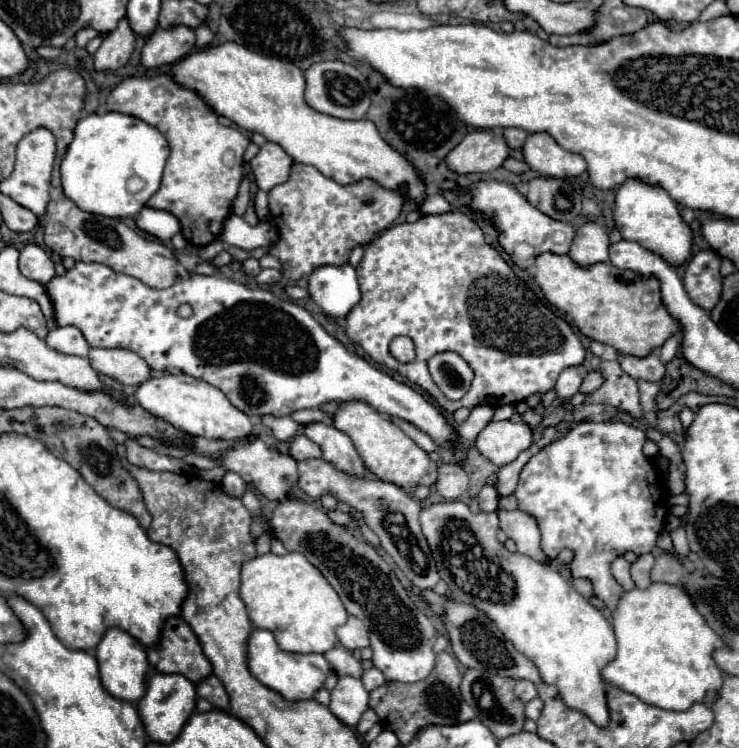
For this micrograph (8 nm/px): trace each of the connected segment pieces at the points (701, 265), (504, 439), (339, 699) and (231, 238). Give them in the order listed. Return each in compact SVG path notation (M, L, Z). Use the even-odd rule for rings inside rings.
M699 251L691 257L685 269L683 285L689 299L705 311L711 311L721 297L723 277L719 273L721 257L709 251Z
M491 421L477 435L477 449L491 463L503 467L533 445L533 431L525 421Z
M341 677L337 687L331 691L331 703L329 709L341 723L355 727L363 711L369 707L369 693L365 691L361 679L353 677Z
M231 213L229 219L225 221L223 231L221 231L221 239L229 245L251 251L251 249L257 249L257 247L275 245L279 241L279 233L271 223L259 223L255 227L251 227L241 217Z

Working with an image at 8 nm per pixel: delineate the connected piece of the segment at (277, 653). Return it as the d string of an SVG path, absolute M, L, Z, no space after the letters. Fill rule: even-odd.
M253 629L249 637L249 669L251 673L269 689L277 691L287 701L307 701L313 699L315 693L325 685L329 677L329 663L323 655L295 655L279 649L271 631Z

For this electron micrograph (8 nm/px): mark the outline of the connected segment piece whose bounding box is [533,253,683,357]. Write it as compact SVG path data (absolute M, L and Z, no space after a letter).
M553 253L537 257L533 275L547 301L571 315L573 323L585 337L611 345L621 355L647 357L655 349L663 347L671 335L683 331L679 321L671 317L663 303L659 289L661 283L657 277L643 277L631 269L619 269L609 261L583 267L573 263L569 255Z

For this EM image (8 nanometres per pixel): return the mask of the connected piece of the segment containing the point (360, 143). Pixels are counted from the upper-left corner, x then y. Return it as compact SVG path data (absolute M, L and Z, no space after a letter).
M223 43L189 53L173 67L171 77L183 87L193 87L215 113L229 117L247 131L265 135L267 141L281 145L293 161L313 165L341 185L371 179L389 191L405 187L405 199L409 203L421 205L425 199L421 175L407 157L379 135L373 121L343 121L323 115L305 103L305 77L289 61L253 53L237 43Z

